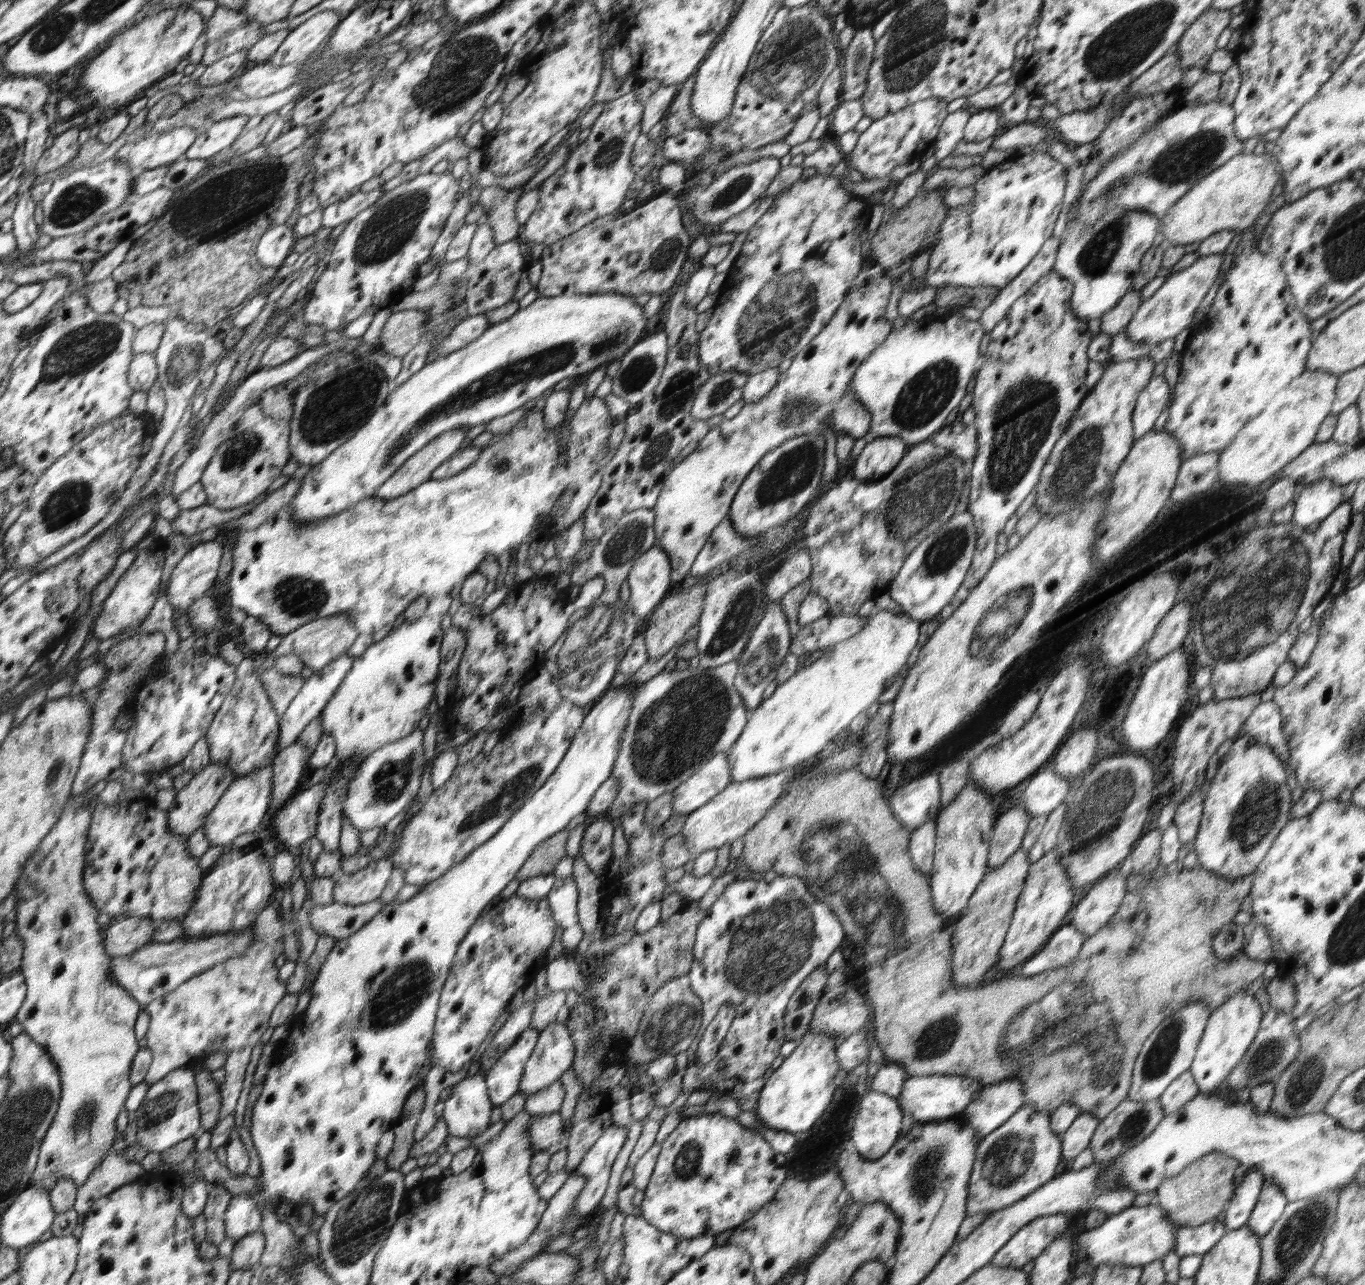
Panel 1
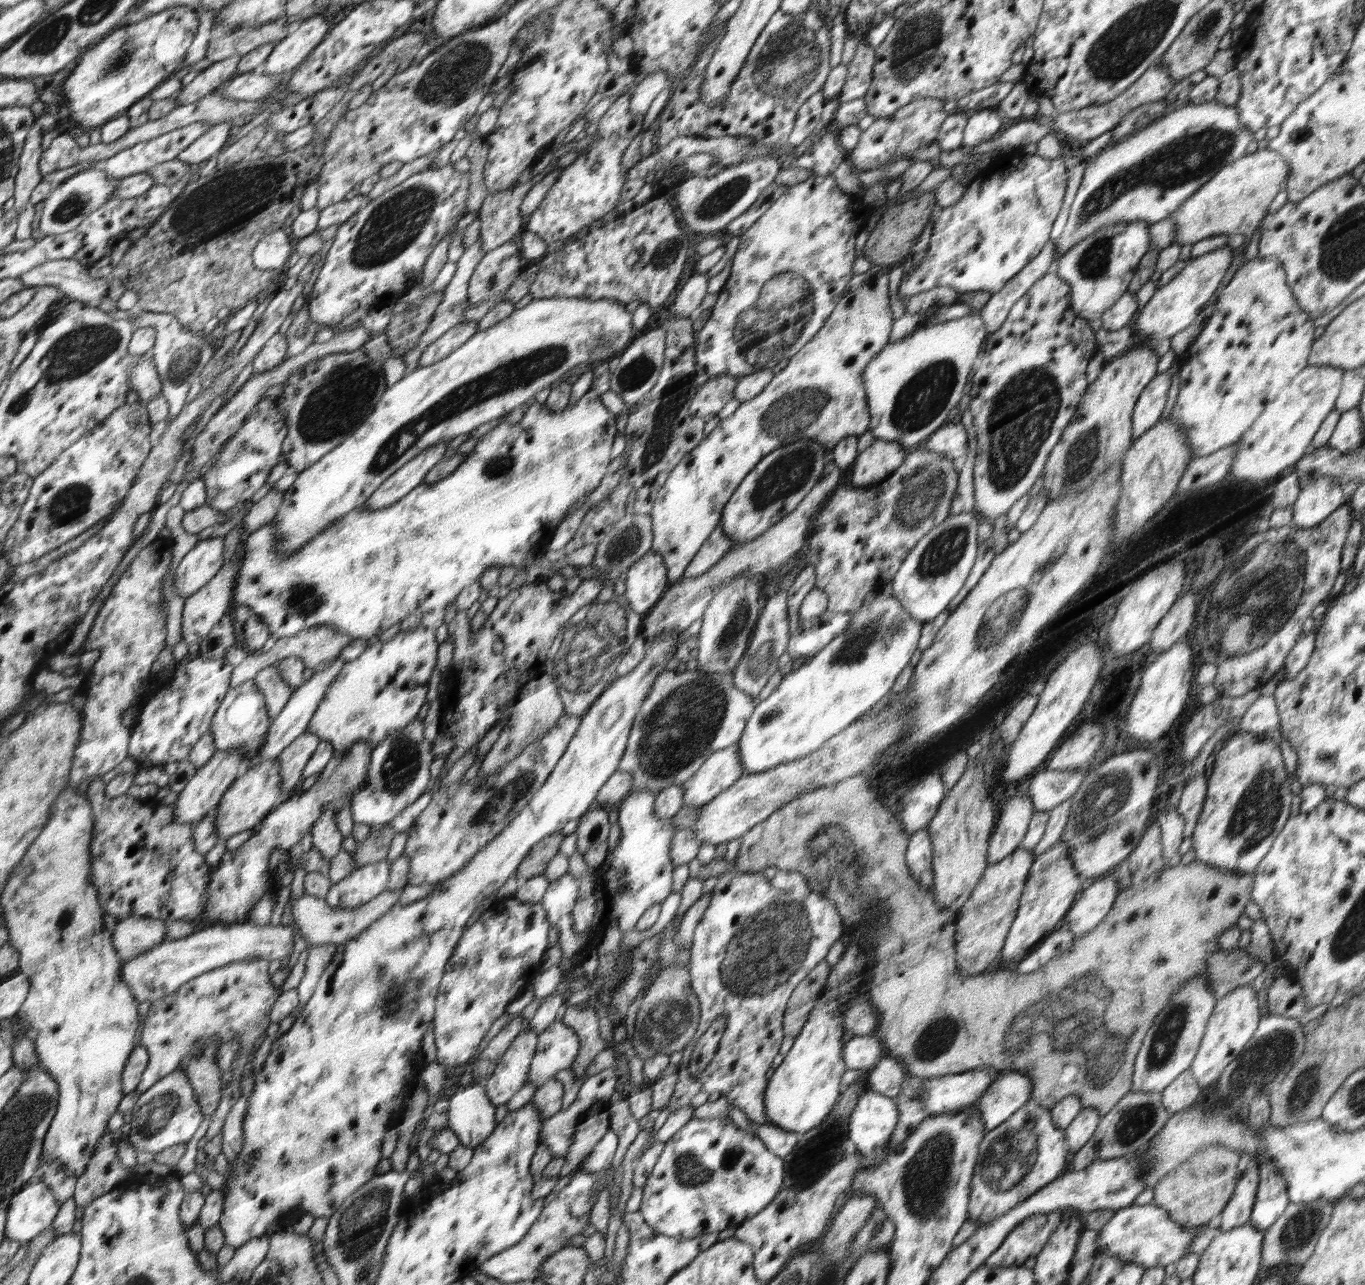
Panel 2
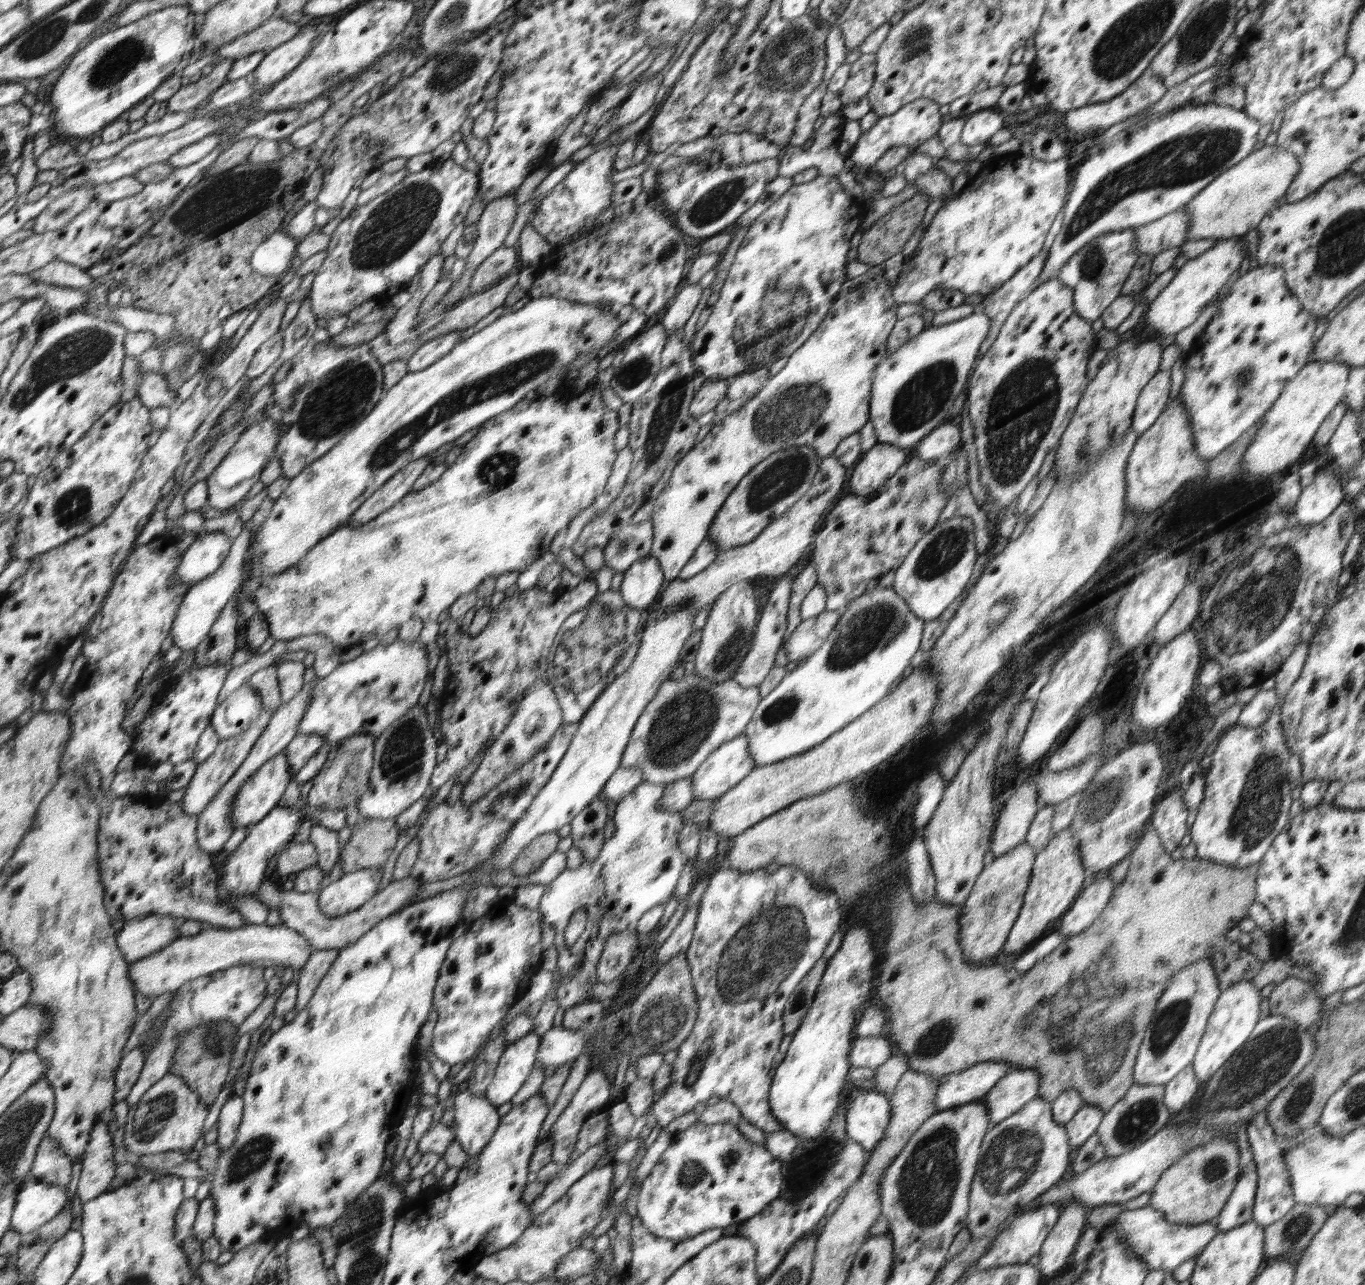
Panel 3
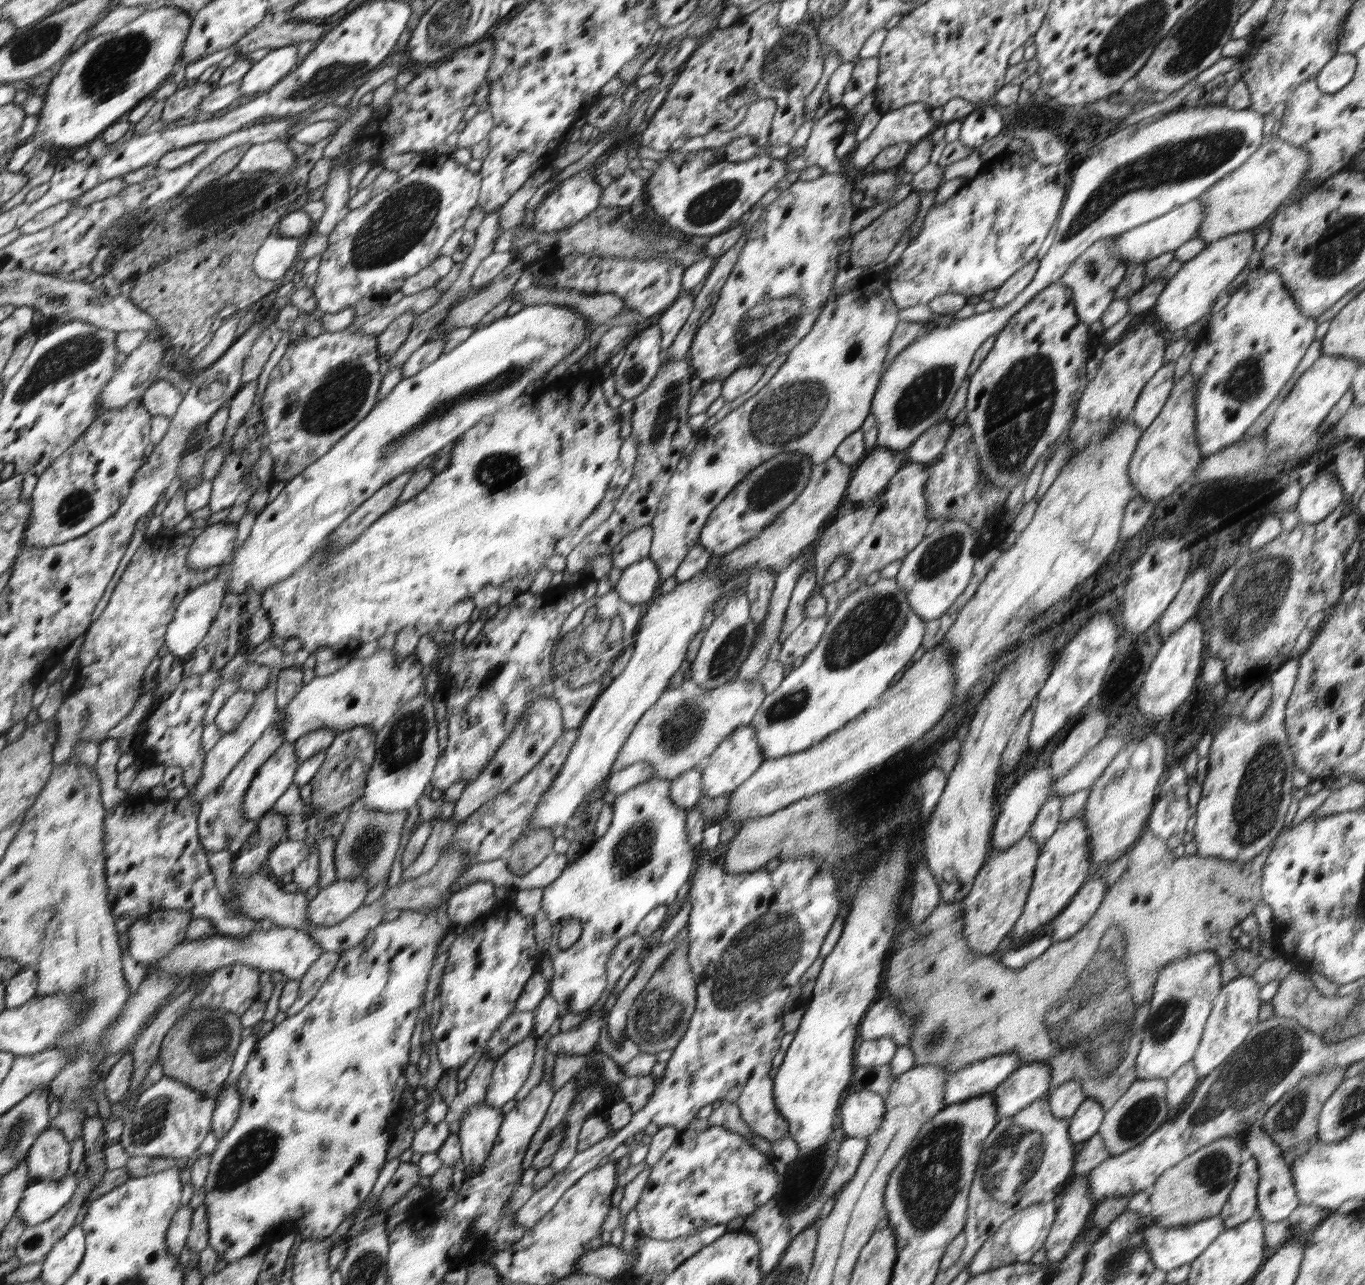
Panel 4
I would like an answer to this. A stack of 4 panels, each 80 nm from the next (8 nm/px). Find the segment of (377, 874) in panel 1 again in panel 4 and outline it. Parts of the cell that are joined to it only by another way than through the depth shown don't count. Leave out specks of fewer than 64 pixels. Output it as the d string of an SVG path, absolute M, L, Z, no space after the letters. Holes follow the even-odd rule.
M364 879L337 881L327 888L315 890L312 892L310 906L307 907L308 923L312 927L340 923L357 908L364 906L369 891Z

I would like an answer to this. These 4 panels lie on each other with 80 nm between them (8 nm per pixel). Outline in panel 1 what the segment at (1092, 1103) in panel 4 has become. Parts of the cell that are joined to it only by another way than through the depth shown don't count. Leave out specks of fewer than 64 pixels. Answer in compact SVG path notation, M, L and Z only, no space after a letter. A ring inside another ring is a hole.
M1081 1112L1061 1135L1063 1158L1072 1160L1088 1147L1098 1125L1098 1118L1090 1113Z

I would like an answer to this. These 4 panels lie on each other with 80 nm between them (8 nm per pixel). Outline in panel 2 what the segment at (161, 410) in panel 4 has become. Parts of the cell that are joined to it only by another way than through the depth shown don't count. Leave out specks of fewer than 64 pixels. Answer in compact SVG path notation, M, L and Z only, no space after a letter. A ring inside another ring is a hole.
M149 352L147 355L146 358L134 365L133 372L130 374L132 389L138 393L142 404L150 403L162 391L162 382L153 361L154 352Z

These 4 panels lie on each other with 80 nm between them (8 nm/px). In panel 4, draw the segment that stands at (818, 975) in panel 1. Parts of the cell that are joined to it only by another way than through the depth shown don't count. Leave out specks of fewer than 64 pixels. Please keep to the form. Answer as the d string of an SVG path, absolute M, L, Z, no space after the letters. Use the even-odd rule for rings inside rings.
M820 955L810 965L810 968L800 977L797 985L792 990L784 1005L784 1016L782 1017L782 1029L784 1033L795 1031L800 1024L803 1014L812 1002L816 980L822 969L825 958Z

